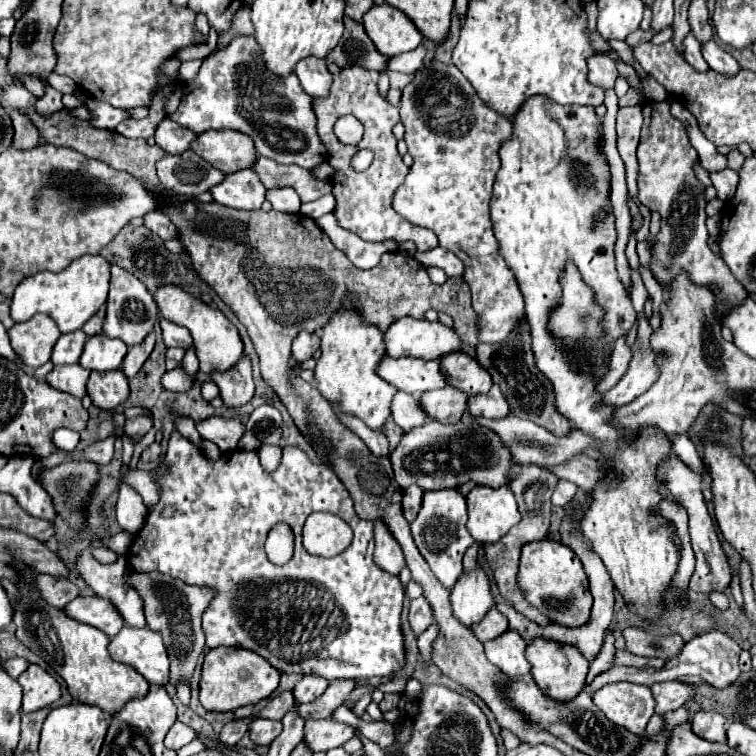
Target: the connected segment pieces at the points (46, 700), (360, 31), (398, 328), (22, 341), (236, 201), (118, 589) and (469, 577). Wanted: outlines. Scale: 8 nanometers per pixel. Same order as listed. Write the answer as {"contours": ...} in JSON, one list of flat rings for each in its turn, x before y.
{"contours":[[[30,665,18,677,18,683,24,689,24,697,22,697,22,711,24,713,38,711,38,709,48,707,60,699,58,681,50,673,46,673,40,665]],[[346,17,344,23,346,23,346,31,340,43,328,53,328,61,336,61,338,67,352,63,352,65,368,67,370,71,386,69,388,57,376,51,374,43,364,31,364,25,360,21,352,21,350,17]],[[402,317,390,325,384,333,390,357,420,357,438,359,452,351,460,351,460,337,454,327,442,325,440,321,418,321]],[[40,313,34,315,28,323,16,323,8,331,8,335,10,335,10,345,18,355,18,359,24,365,36,369,50,359,52,345,60,337,60,331,48,315]],[[242,169,238,173,226,175,226,179,210,193,220,205,242,211,260,209,266,199,266,187,260,183,258,175,252,173,252,169]],[[90,547,76,553,76,571,100,597,108,597,116,609,122,613,126,625,144,627,144,611,140,595,124,581,126,559,118,557,112,565,102,565,92,557]],[[480,563,472,571,462,571,460,579,452,587,450,601,454,615,466,627,482,621,482,617,496,605,490,589,490,579]]]}

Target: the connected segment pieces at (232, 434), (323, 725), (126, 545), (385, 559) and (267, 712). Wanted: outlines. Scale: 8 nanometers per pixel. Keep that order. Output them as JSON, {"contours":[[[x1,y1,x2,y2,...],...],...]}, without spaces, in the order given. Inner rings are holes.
{"contours":[[[208,417,196,425,198,433,204,435,206,441,215,443,223,453,230,453,236,449,238,439,244,433,244,425,238,417]],[[308,719,304,733,306,733,308,747,314,753,316,751,328,751,334,747,342,747,348,739,352,739,356,735,350,725,338,723,334,719,320,719,320,721]],[[120,531,118,535,112,535,110,539,108,539,108,547,114,551,114,553,118,553,118,555,126,555,128,553,128,549,130,549,130,545,132,545,132,533,128,533,128,531]],[[382,519,374,521,374,541,376,541,376,551,374,551,374,561,380,565,380,569,398,575,400,569,406,565,402,547,394,539,392,533,388,533,388,527,384,525]],[[284,691,276,697,272,697,268,701,268,705,258,713,258,717,264,717,264,719,276,719,280,721,284,717,284,713,294,705,294,695,292,691]]]}

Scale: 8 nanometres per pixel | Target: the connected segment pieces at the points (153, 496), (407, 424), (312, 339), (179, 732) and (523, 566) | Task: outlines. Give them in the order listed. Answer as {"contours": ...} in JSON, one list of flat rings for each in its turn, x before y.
{"contours":[[[130,469,124,477,122,477,124,483,128,483,130,487,134,487,142,499,144,499,144,505,146,509,152,509,152,505,158,503,160,499,160,487,158,483,154,481,154,475,152,471,142,471,142,469]],[[398,391,392,399,392,417,396,425,400,425,404,431,412,427,420,427,426,423,428,413,422,409,420,401,414,401,412,395]],[[300,331,298,337,292,343,292,357,302,363,314,355,314,351,320,347,320,337,316,333]],[[176,721,176,723,170,727,170,731,168,731,166,739,164,739,164,745,166,745,168,749,178,751,180,747,188,745,188,743,190,743,194,737,196,737,196,733,194,733,194,731,192,731,188,725,184,725,184,723]],[[552,539,532,541,524,545,520,561,520,589,524,591,526,599,540,609,540,613,566,627,580,627,590,619,592,595,588,593,588,577,580,565,580,559,570,547]]]}

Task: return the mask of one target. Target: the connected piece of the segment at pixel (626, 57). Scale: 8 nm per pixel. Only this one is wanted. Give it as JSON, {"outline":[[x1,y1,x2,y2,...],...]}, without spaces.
{"outline":[[609,40,609,45,617,51,620,58,628,65,632,66,639,77,645,77,648,74,642,69,640,64,634,59,632,49,625,41]]}

